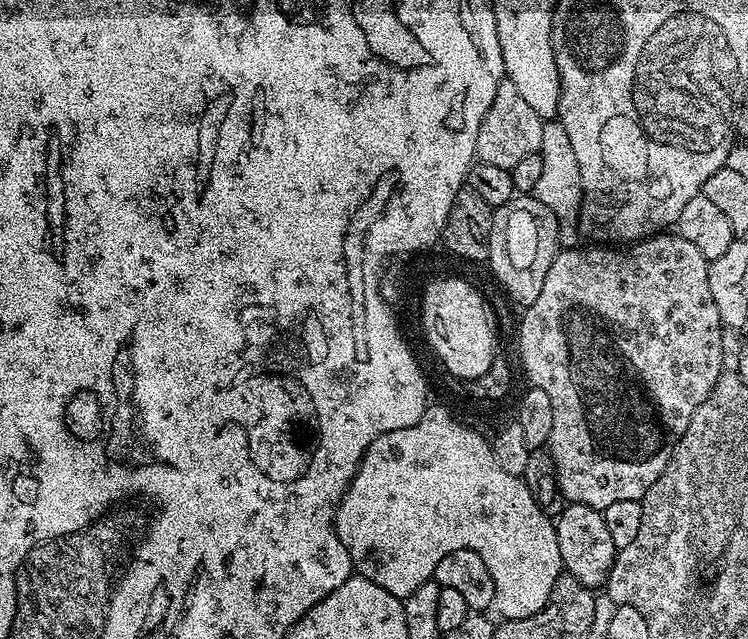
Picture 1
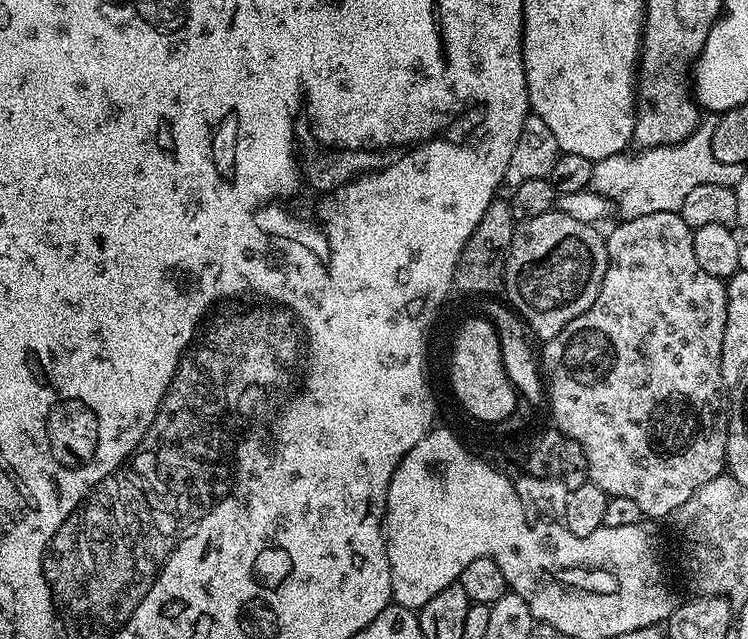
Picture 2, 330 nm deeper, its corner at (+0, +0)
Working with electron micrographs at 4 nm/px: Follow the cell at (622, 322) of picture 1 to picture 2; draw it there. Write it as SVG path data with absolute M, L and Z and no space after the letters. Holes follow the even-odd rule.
M659 212L659 213L658 213L658 214L642 214L642 215L641 215L641 216L630 216L630 217L627 217L627 218L624 218L624 219L621 219L621 220L620 220L620 221L619 221L619 222L620 222L620 223L621 223L621 224L620 224L620 225L618 225L618 226L617 226L617 228L616 228L616 229L614 229L614 230L613 230L613 232L612 232L612 233L610 233L610 234L609 234L609 233L607 233L607 236L606 236L606 243L607 243L607 245L608 245L608 265L607 265L607 266L606 266L606 278L602 278L602 290L598 290L598 298L594 298L594 306L590 306L590 310L586 310L586 314L578 314L578 318L574 318L574 322L566 322L566 326L562 326L562 330L558 330L558 334L554 334L554 338L550 338L550 339L549 339L549 340L546 340L546 341L543 341L543 344L542 344L542 351L541 351L541 352L540 352L540 353L539 353L539 363L540 363L540 364L541 364L541 365L542 365L542 380L543 380L543 383L544 383L544 384L545 384L545 385L546 385L546 404L549 404L549 406L550 406L550 407L552 407L552 416L553 416L553 418L554 418L554 419L556 419L556 420L553 420L553 421L554 421L554 424L555 424L555 427L557 427L557 428L559 428L559 429L560 429L560 431L561 431L561 432L563 432L563 433L564 433L564 435L565 435L565 437L567 437L567 439L570 439L570 440L573 440L573 441L574 441L574 442L578 442L578 446L582 446L582 450L586 450L586 462L587 462L587 463L588 463L588 479L589 479L589 481L591 481L591 483L593 483L593 484L596 484L596 485L597 485L597 486L598 486L598 487L599 487L599 488L600 488L600 489L601 489L601 490L602 490L602 491L603 491L603 492L604 492L604 493L606 493L606 495L608 495L608 497L609 497L609 496L617 496L617 497L618 497L618 498L631 498L631 500L632 500L632 501L633 501L633 502L638 502L638 510L639 510L639 511L640 511L640 512L641 512L641 513L642 513L642 514L643 514L643 515L644 515L644 516L645 516L645 517L648 517L648 516L668 516L668 515L669 515L669 516L668 516L668 517L671 517L671 516L672 516L672 515L673 515L673 514L675 514L675 513L677 513L677 512L679 512L679 510L680 510L680 508L681 508L681 507L682 507L682 505L683 505L683 504L684 504L684 503L686 503L686 501L688 501L688 500L689 500L689 498L690 498L690 497L692 497L692 495L693 495L693 494L694 494L694 490L698 490L698 486L702 486L702 485L703 485L703 484L705 484L705 483L706 483L706 482L708 482L708 481L709 481L709 480L710 480L710 478L714 478L714 477L715 477L715 476L718 476L718 475L721 475L721 473L723 473L723 472L724 472L724 471L725 471L725 468L726 468L726 461L727 461L727 458L728 458L728 412L727 412L727 411L726 411L726 389L725 389L725 386L724 386L724 383L723 383L723 382L722 382L722 370L721 370L721 369L720 369L720 363L721 363L721 362L722 362L722 333L723 333L723 331L725 331L725 330L726 330L726 290L725 290L725 289L724 289L724 285L725 285L725 281L724 281L724 280L723 280L723 279L721 279L721 277L719 277L719 276L715 276L715 275L714 275L714 274L706 274L706 270L702 270L702 266L698 266L698 258L697 258L697 256L695 256L695 255L694 255L694 238L693 238L693 237L692 237L692 233L693 233L693 231L694 231L694 230L693 230L693 229L692 229L692 228L691 228L691 227L690 227L690 226L686 226L686 222L685 222L685 221L684 221L684 220L683 220L683 218L681 218L681 216L680 216L680 214L679 214L679 212Z

